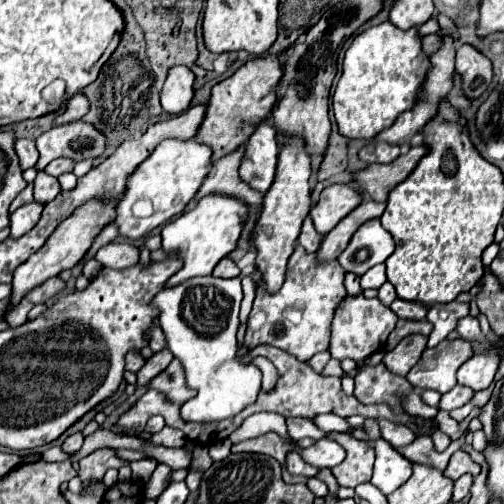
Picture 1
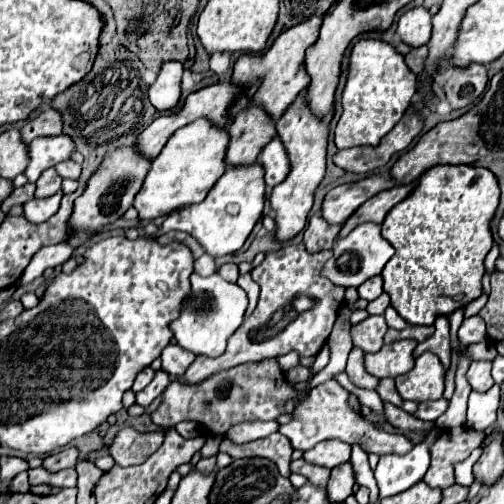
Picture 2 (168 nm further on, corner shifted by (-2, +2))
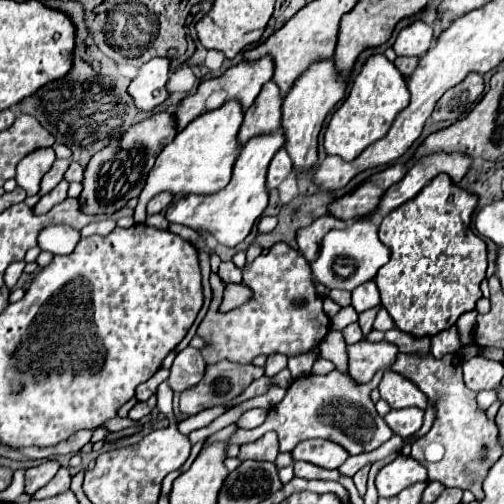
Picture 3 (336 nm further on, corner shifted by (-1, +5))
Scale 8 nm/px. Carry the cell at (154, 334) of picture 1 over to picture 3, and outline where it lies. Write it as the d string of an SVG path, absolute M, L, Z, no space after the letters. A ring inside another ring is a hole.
M187 347L181 353L177 353L167 381L173 391L181 393L195 387L203 379L203 375L205 375L205 361L201 357L201 351Z

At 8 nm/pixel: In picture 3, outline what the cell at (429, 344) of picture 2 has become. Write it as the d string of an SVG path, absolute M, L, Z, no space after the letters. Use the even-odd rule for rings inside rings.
M399 355L399 359L395 361L395 365L389 367L389 371L407 377L425 393L429 405L437 407L431 431L411 445L411 457L421 465L425 465L425 469L429 471L429 481L439 481L445 487L469 489L475 495L475 499L481 501L485 497L481 493L483 475L487 475L487 467L491 467L491 463L495 463L495 459L503 453L503 447L499 443L499 429L495 425L495 419L489 419L485 411L477 407L475 401L477 393L467 389L463 383L459 355L445 355L439 361L433 355L427 357ZM433 441L445 447L445 457L439 463L427 463L423 459L425 447ZM485 447L487 447L487 455L483 453Z

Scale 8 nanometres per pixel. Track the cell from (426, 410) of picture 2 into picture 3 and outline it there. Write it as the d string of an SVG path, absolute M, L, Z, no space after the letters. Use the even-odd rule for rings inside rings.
M409 407L409 409L403 409L403 411L389 411L383 417L383 421L389 425L393 435L399 435L399 437L405 439L421 427L423 411L415 411L415 407Z

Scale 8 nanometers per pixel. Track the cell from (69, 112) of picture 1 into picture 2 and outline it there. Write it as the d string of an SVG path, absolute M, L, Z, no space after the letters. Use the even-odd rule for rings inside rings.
M56 108L44 110L34 120L26 122L20 130L26 144L30 144L38 136L58 136L62 132L62 114Z

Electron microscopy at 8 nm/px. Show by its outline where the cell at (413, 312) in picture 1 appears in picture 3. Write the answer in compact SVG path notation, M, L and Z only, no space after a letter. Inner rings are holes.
M383 307L377 311L377 317L375 317L375 321L373 321L373 327L379 329L379 331L389 331L389 329L393 329L393 319L389 317L389 313L387 313Z

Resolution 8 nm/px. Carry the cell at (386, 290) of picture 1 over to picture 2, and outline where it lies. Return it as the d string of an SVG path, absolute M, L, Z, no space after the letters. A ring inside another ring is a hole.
M382 292L376 300L372 300L370 304L368 304L368 314L384 314L384 310L390 306L390 296L386 294L386 292Z

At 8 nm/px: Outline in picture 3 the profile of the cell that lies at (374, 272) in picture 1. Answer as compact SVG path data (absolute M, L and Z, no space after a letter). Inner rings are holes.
M375 281L371 283L363 283L363 287L355 287L353 297L351 297L351 305L357 313L363 313L367 309L373 309L379 305L379 291Z

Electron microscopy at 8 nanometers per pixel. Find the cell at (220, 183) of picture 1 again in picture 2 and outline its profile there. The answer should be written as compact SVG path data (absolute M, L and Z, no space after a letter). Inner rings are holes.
M250 108L246 112L240 112L232 126L228 128L230 142L226 150L226 166L250 166L256 162L260 150L266 146L268 138L276 136L274 122L268 118L268 114L260 108Z

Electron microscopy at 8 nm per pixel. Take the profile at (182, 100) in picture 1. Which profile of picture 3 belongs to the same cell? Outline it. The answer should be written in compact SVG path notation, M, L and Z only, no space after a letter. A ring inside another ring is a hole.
M155 57L139 67L137 77L129 83L127 93L133 97L133 103L139 111L151 111L161 105L169 91L165 87L169 79L169 59Z

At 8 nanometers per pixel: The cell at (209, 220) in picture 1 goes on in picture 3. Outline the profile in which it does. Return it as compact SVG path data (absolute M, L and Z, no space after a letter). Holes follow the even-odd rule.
M283 129L255 135L253 139L249 139L243 145L241 155L233 167L233 179L229 181L229 185L225 189L211 193L211 195L185 195L185 197L181 197L179 201L175 201L167 207L167 211L165 211L167 221L181 223L181 225L187 225L197 231L207 231L221 245L235 247L237 243L241 243L249 235L251 227L255 225L255 221L261 217L261 213L267 207L267 187L265 187L267 167L269 167L269 161L273 159L273 155L283 145L285 145Z

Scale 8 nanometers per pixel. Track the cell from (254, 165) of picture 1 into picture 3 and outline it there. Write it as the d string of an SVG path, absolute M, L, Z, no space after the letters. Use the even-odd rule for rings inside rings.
M279 149L277 155L273 157L271 165L269 165L269 173L267 173L267 189L275 189L275 187L277 187L291 171L293 171L291 157L287 155L285 149Z

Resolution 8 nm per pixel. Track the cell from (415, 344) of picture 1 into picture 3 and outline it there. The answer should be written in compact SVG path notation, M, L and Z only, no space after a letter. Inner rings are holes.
M359 341L347 347L349 369L347 375L355 383L367 383L377 369L389 369L397 357L397 347L387 341Z

